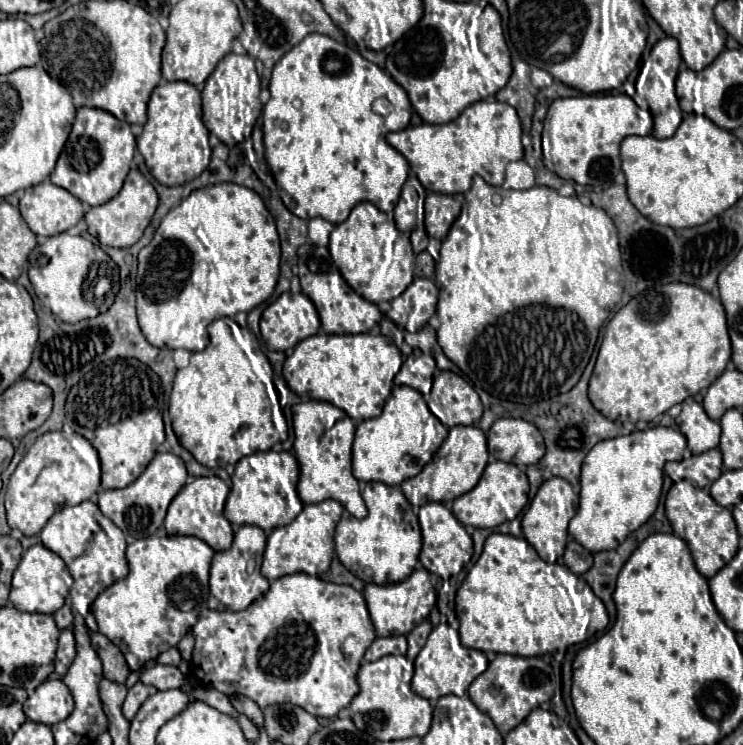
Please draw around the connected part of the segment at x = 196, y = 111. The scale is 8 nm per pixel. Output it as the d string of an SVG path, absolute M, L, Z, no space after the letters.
M164 81L152 91L148 121L138 137L138 151L144 155L146 167L156 181L168 187L192 181L208 167L212 149L208 145L208 129L202 121L202 95L194 85L186 81Z

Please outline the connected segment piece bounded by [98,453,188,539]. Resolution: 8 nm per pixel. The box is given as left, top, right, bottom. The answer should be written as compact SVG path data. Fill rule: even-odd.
M156 453L156 457L150 461L150 465L144 469L144 473L134 483L130 483L124 489L102 491L98 495L98 507L126 535L130 535L134 539L150 537L164 523L168 505L176 497L176 493L186 485L186 479L188 479L186 465L178 455Z

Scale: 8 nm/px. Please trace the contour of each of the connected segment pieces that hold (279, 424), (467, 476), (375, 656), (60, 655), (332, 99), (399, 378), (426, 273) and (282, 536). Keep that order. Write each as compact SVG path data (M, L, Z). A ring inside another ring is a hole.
M225 317L210 323L208 333L208 347L192 353L188 367L176 373L169 414L176 437L198 463L206 467L226 467L246 455L272 449L284 442L288 438L288 424L293 422L291 408L300 399L282 376L274 374L258 339L248 328Z
M458 425L458 427L450 429L448 439L438 449L434 459L424 467L424 471L412 479L406 479L400 485L400 489L404 491L406 499L414 507L424 505L426 501L448 503L448 501L454 501L456 497L468 493L482 477L486 465L488 465L488 441L486 441L484 431L476 425L466 425L466 427Z
M404 635L398 637L378 637L374 643L368 647L364 661L378 661L384 655L406 655L408 643Z
M64 629L62 635L60 635L60 641L58 641L58 653L56 653L56 673L58 675L64 675L68 671L68 667L72 665L76 657L76 639L74 639L74 633L70 629Z
M310 33L304 37L276 63L270 79L270 101L264 105L262 115L266 161L280 189L284 205L300 219L308 221L322 217L334 225L342 223L352 207L362 201L370 201L380 211L390 213L400 199L400 189L408 177L408 161L396 149L392 149L392 145L388 145L386 135L390 131L406 129L410 115L412 105L408 95L390 73L382 71L358 51L334 41L328 35ZM294 99L302 101L302 109L294 109Z
M418 349L406 357L400 373L394 377L394 383L396 385L408 385L408 387L420 391L422 395L428 395L430 387L432 387L434 371L436 371L436 362L433 356L422 353Z
M422 251L416 257L416 277L432 277L434 275L434 259L428 251Z
M334 499L304 505L302 513L292 523L274 529L272 535L268 537L264 563L262 563L262 575L274 581L292 573L308 573L308 575L326 573L334 557L334 529L342 513L344 513L344 507Z

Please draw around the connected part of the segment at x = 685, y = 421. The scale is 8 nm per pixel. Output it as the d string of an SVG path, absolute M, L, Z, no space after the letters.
M688 401L682 405L682 413L676 417L678 429L686 435L688 449L694 455L700 455L708 449L716 449L720 443L720 423L712 421L704 407L696 401Z

